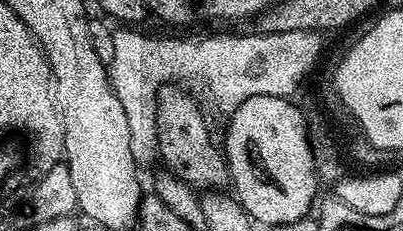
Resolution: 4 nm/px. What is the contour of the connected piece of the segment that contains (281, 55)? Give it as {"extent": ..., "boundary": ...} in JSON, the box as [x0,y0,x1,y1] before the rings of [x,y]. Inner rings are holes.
{"extent":[109,29,320,165],"boundary":[[[123,29],[120,30],[115,37],[115,44],[113,45],[113,61],[109,64],[110,67],[110,77],[111,77],[111,87],[119,95],[119,100],[121,105],[129,114],[129,125],[134,129],[131,132],[131,148],[133,149],[133,157],[135,158],[136,164],[144,165],[152,158],[153,160],[157,155],[157,148],[159,142],[157,137],[151,132],[155,125],[155,113],[152,110],[153,100],[159,95],[159,90],[164,87],[164,85],[186,85],[188,88],[199,86],[204,87],[205,90],[211,94],[211,99],[220,107],[224,113],[230,113],[235,110],[235,108],[240,107],[245,100],[254,95],[264,95],[265,97],[291,97],[300,90],[299,86],[303,83],[303,78],[311,71],[311,66],[319,59],[319,39],[320,36],[314,31],[297,31],[297,32],[279,32],[273,33],[272,35],[252,33],[253,35],[211,35],[208,39],[203,39],[200,43],[190,43],[187,39],[150,39],[147,35],[138,35],[138,30],[135,29]]]}

